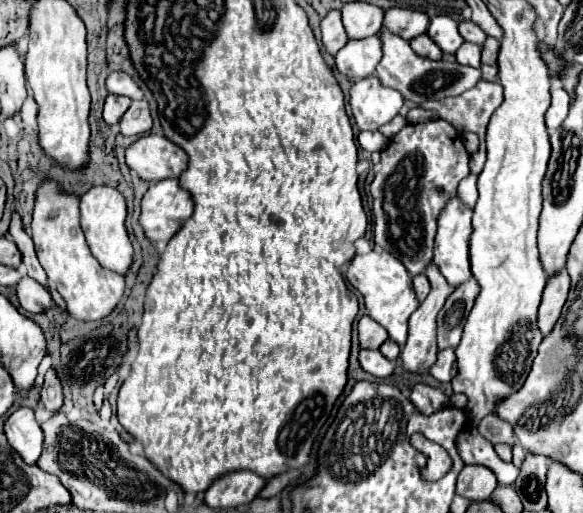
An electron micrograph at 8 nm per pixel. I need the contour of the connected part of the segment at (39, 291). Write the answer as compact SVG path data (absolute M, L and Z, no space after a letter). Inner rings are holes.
M25 276L17 284L17 298L19 298L21 308L27 312L45 312L53 306L53 298L49 290L29 276Z

